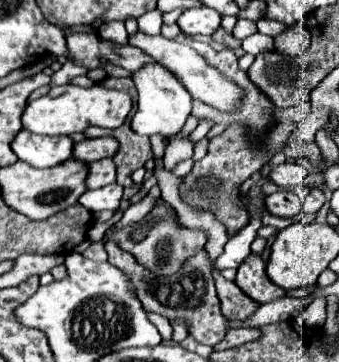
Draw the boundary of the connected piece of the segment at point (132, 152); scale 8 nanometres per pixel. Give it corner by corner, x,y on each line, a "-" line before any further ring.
128,119
124,121
124,125
116,127
116,129
104,129
104,127
88,127
84,131
86,137
102,137
102,135
110,135
120,143
118,153
114,155
114,163
116,163
116,183
122,187
136,187
136,183
132,181
132,173
140,167
144,167
144,163
148,159
154,157
152,147
150,147
150,139
136,135
130,127
128,127

